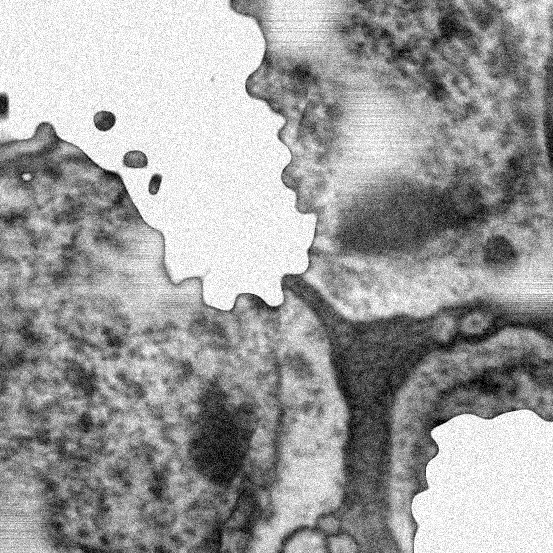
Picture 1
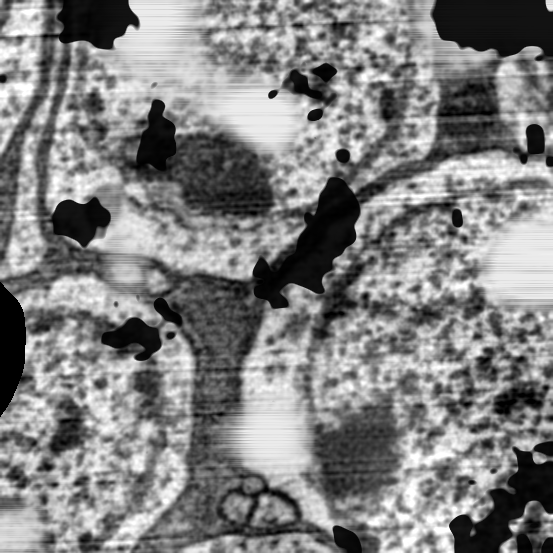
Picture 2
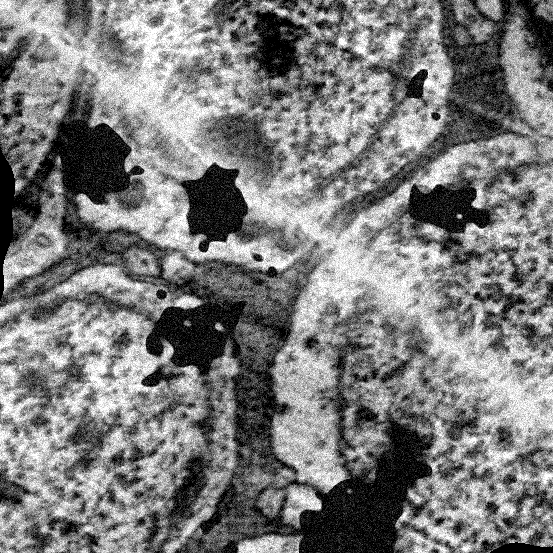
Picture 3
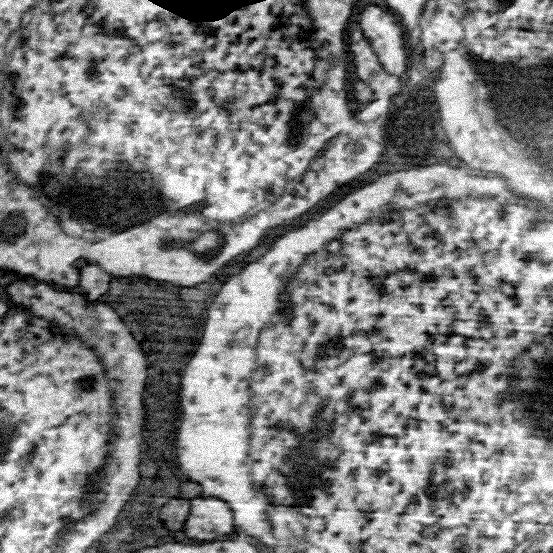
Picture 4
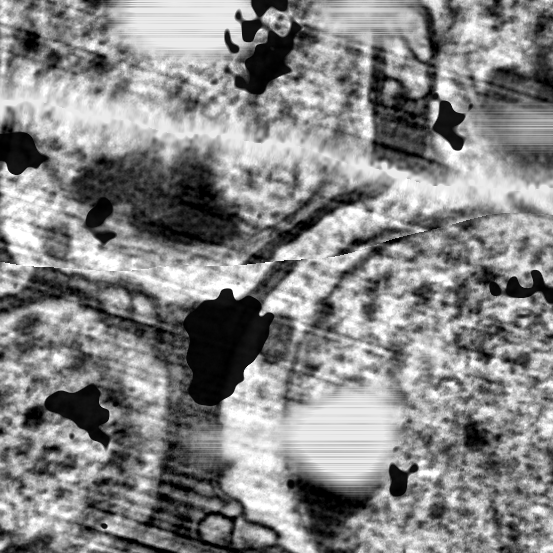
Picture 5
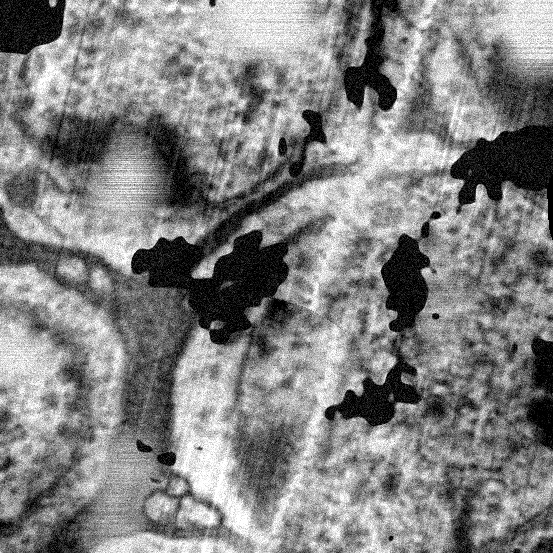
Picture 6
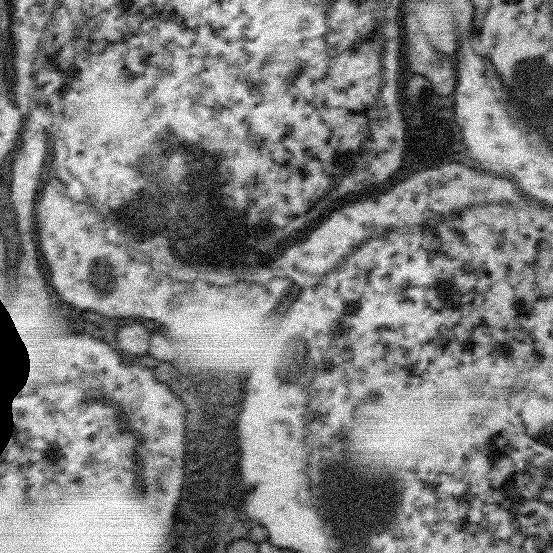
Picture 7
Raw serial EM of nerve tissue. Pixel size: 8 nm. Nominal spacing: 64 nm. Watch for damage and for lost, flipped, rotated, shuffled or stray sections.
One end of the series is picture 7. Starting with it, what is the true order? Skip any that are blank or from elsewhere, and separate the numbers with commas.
7, 5, 6, 2, 1, 4, 3

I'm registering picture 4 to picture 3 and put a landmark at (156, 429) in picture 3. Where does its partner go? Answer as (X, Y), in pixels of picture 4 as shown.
(64, 436)

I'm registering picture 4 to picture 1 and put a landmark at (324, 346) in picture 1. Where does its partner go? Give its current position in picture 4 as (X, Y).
(213, 314)

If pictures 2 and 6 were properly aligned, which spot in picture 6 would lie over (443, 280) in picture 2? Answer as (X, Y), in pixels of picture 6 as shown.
(362, 261)

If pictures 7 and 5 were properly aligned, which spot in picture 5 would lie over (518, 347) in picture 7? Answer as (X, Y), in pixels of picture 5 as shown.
(534, 356)

